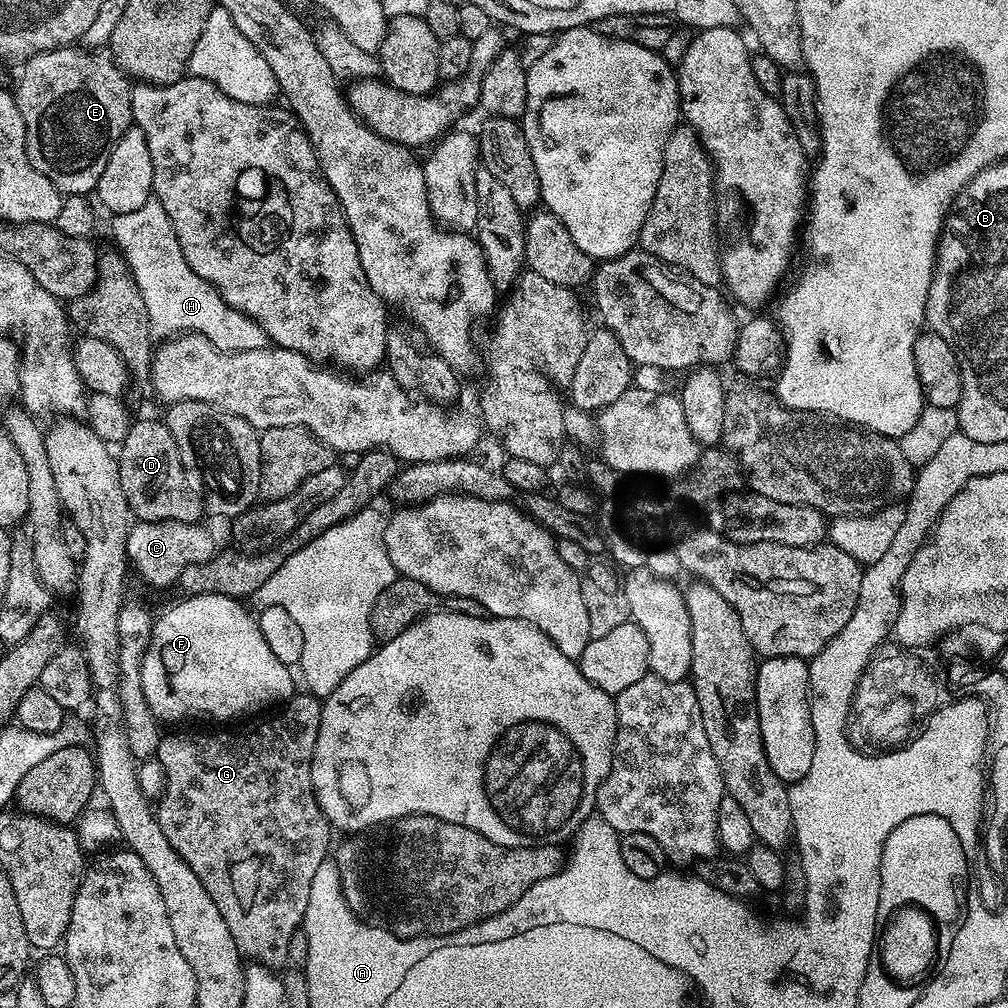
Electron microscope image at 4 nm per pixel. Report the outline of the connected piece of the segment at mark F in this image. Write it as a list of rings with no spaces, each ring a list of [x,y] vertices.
[[[198,592],[188,594],[183,597],[177,604],[172,604],[164,613],[155,617],[152,625],[152,637],[150,646],[146,650],[146,658],[142,664],[142,690],[146,690],[146,702],[150,710],[156,716],[157,721],[164,720],[232,720],[235,716],[240,716],[243,712],[248,712],[251,708],[260,708],[263,704],[279,705],[285,700],[289,700],[294,695],[292,688],[293,669],[289,665],[278,662],[274,654],[270,651],[270,646],[266,643],[266,638],[262,638],[260,621],[247,607],[243,608],[241,601],[235,596],[223,596],[222,594],[206,594]]]

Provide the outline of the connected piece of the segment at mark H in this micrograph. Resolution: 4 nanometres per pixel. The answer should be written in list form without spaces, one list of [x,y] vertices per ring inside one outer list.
[[[148,200],[146,206],[138,206],[138,210],[130,210],[130,214],[112,216],[110,222],[112,236],[116,239],[115,247],[130,266],[134,282],[138,282],[138,290],[142,290],[146,314],[157,337],[204,336],[213,347],[227,353],[269,347],[268,335],[256,320],[245,312],[234,310],[213,284],[198,278],[198,274],[190,270],[190,262],[186,262],[182,246],[178,246],[176,231],[160,200]]]

